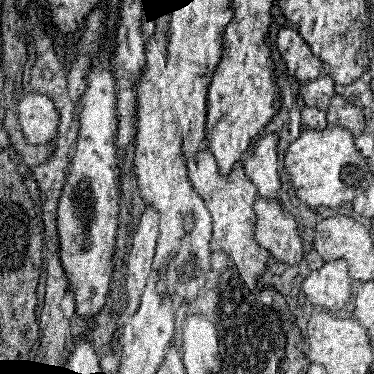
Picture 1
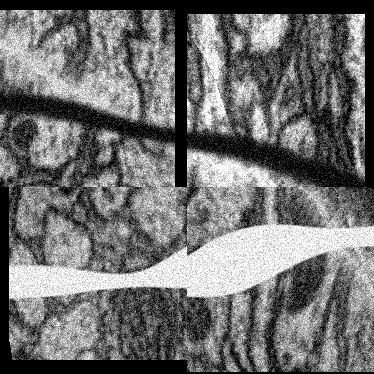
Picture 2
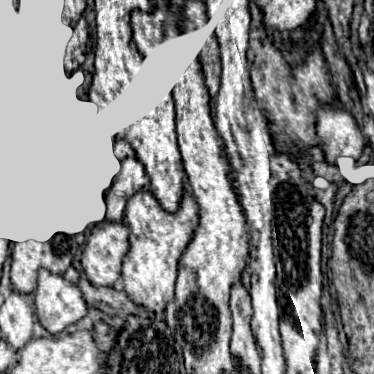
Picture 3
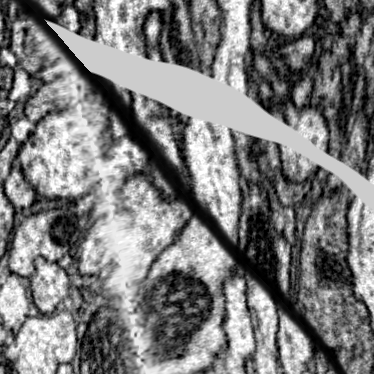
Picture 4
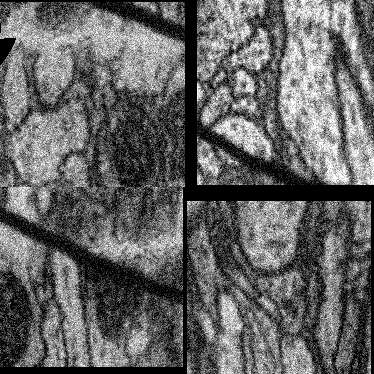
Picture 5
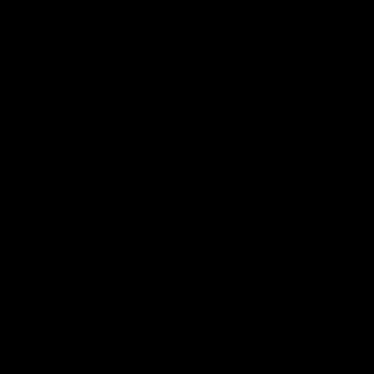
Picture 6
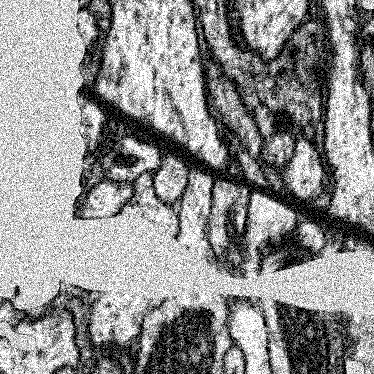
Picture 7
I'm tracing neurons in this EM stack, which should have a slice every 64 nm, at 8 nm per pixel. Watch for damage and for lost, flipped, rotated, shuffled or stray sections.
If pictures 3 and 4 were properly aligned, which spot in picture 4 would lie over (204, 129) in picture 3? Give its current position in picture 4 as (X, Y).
(169, 128)

